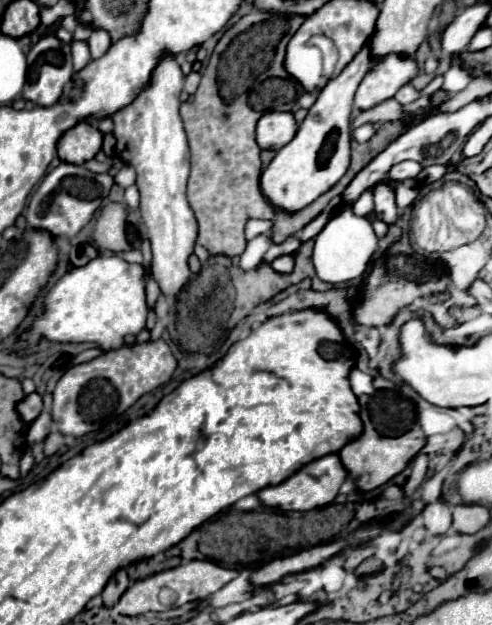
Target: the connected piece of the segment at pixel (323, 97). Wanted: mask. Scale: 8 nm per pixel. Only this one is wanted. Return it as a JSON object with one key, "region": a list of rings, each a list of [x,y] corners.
{"region":[[[369,41],[361,47],[361,51],[353,57],[353,61],[327,85],[319,91],[315,105],[309,109],[305,121],[299,125],[295,137],[283,145],[273,161],[261,175],[263,195],[271,201],[271,205],[281,207],[289,213],[295,213],[331,189],[349,167],[349,139],[351,139],[351,111],[353,111],[353,95],[365,77],[365,73],[373,65],[371,45]]]}

